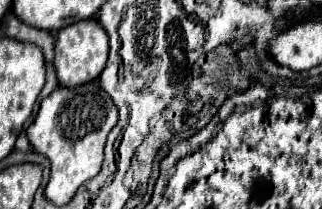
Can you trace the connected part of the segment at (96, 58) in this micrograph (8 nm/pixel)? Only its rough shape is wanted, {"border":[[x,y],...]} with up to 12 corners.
{"border":[[96,19],[58,33],[54,69],[60,85],[94,81],[108,57]]}

